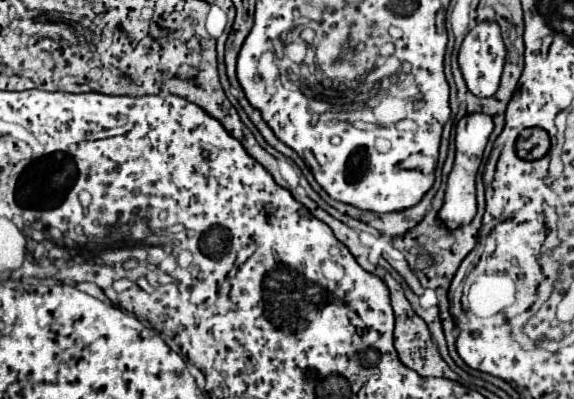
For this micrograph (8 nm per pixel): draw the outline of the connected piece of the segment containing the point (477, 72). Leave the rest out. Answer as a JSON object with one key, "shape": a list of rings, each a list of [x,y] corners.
{"shape":[[[496,21],[478,23],[466,35],[460,55],[458,55],[458,63],[460,63],[462,75],[466,79],[466,85],[476,97],[492,97],[496,93],[496,89],[500,85],[502,71],[504,71],[504,61],[506,61],[506,49],[504,49],[504,41],[502,41],[500,27],[496,25]]]}

